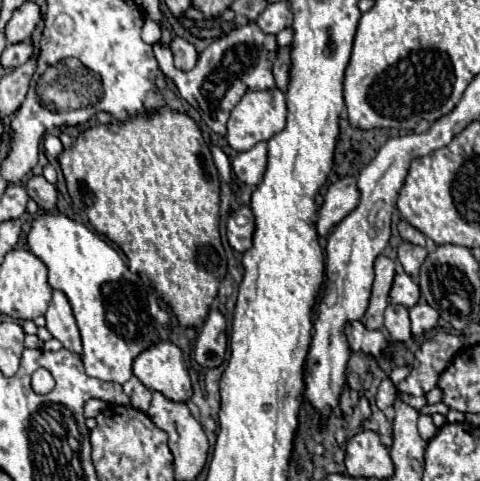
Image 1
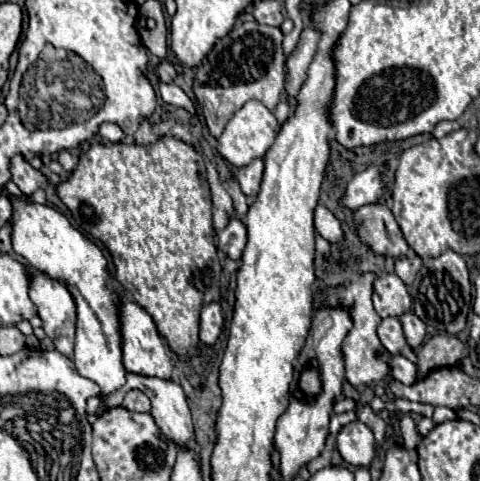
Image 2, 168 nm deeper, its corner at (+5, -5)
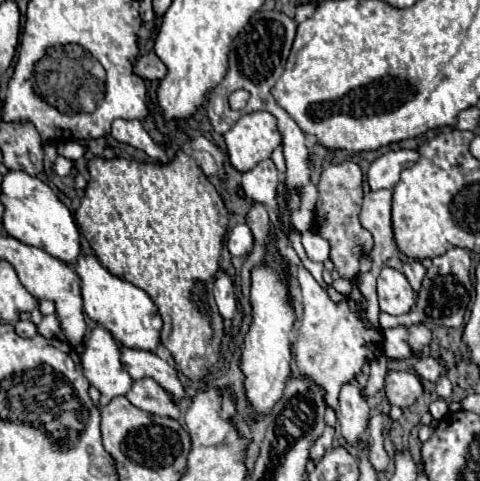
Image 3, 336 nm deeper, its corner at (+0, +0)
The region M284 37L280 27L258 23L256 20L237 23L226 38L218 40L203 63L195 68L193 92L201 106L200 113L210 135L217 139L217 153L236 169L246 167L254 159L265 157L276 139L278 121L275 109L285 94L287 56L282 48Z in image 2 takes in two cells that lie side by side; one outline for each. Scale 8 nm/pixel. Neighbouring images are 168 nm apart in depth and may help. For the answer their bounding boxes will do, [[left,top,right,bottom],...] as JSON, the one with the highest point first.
[[193,20,287,140],[217,100,278,167]]

